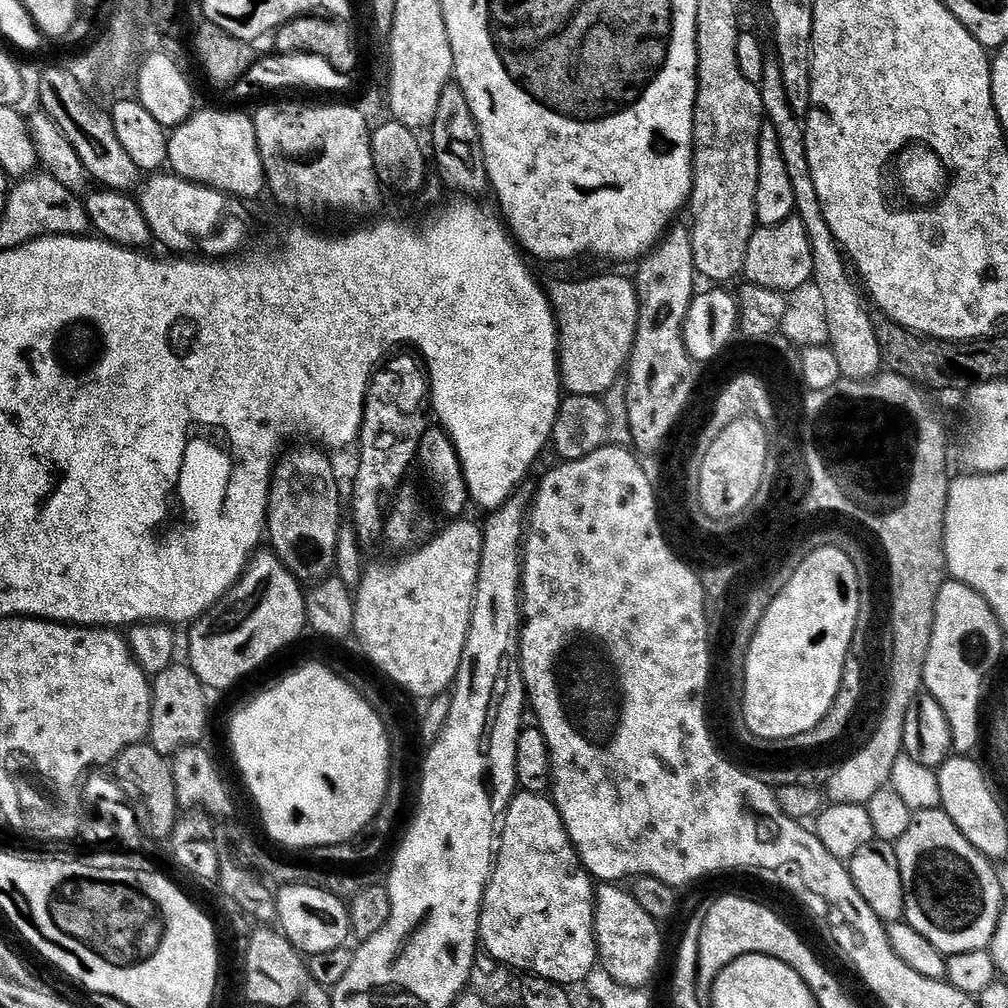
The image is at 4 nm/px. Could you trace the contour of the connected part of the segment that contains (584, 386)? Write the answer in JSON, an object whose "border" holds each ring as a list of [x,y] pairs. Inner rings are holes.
{"border":[[[592,274],[589,280],[564,280],[553,288],[547,289],[548,299],[552,302],[552,310],[556,314],[556,327],[560,333],[560,378],[565,389],[568,388],[580,398],[600,398],[621,379],[624,372],[620,360],[626,364],[628,359],[624,352],[631,354],[628,340],[635,342],[636,320],[639,318],[639,296],[635,283],[627,275],[621,280],[601,280],[598,274]]]}

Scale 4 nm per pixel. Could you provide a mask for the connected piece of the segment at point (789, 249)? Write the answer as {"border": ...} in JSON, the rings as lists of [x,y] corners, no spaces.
{"border":[[[796,214],[772,227],[757,227],[749,240],[745,254],[743,275],[758,287],[771,288],[781,293],[788,289],[797,290],[813,279],[814,254],[811,253],[811,240],[807,236],[803,222]]]}

